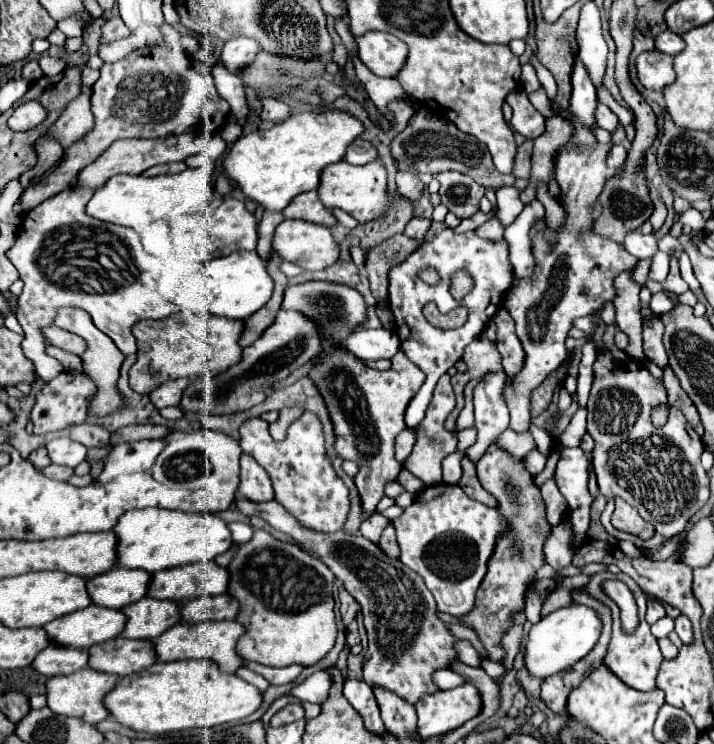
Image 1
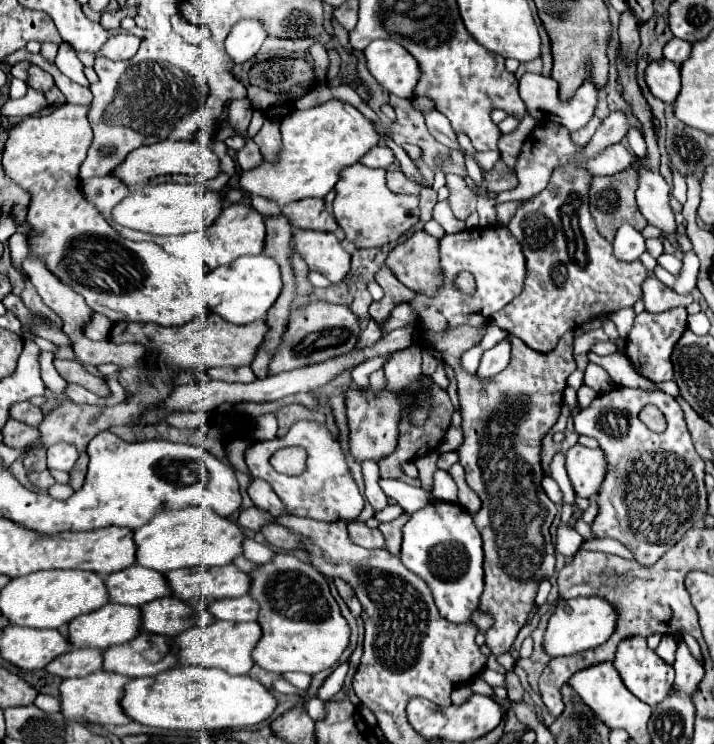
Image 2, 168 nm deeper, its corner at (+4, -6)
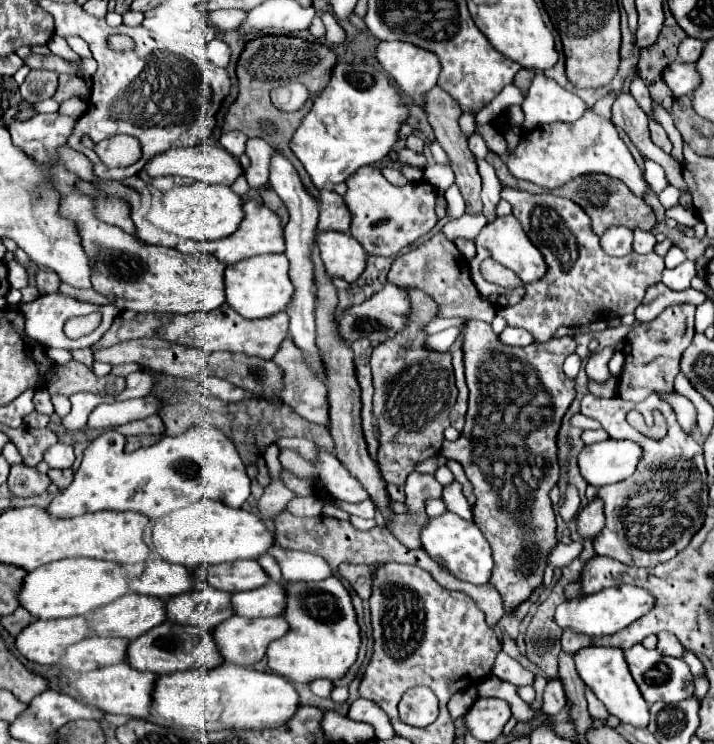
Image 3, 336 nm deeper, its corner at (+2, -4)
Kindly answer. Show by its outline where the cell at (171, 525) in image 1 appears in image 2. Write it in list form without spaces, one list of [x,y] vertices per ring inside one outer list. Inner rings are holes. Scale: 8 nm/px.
[[[191,506],[183,510],[161,512],[149,520],[149,524],[135,530],[137,544],[137,562],[141,566],[153,568],[157,572],[167,572],[175,568],[189,566],[225,566],[227,560],[235,560],[243,554],[243,530],[237,522],[215,514],[207,506]],[[221,562],[221,564],[217,564]]]

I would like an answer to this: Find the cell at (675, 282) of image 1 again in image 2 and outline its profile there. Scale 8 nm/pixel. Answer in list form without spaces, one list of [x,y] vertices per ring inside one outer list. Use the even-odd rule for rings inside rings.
[[[651,276],[643,284],[643,302],[645,302],[645,310],[655,314],[669,308],[677,308],[677,306],[689,306],[693,302],[693,296],[691,294],[677,296],[677,292],[667,290],[657,278]]]

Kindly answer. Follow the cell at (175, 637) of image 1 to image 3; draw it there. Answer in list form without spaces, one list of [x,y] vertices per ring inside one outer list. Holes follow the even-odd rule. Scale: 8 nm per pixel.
[[[231,616],[227,622],[215,626],[213,638],[219,646],[222,664],[253,666],[265,656],[269,642],[281,638],[287,628],[289,626],[281,616],[255,620]]]

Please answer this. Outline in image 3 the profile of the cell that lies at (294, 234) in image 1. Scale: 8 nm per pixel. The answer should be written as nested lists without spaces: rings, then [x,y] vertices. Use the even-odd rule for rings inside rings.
[[[321,232],[317,234],[317,242],[321,260],[331,278],[355,282],[361,276],[365,270],[365,250],[355,238],[341,232]]]

